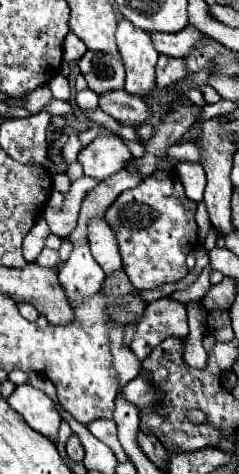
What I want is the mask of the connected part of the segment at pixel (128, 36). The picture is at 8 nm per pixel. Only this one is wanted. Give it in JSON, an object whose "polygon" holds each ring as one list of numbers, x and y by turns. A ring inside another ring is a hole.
{"polygon":[[120,20,116,44,126,68,124,90,128,94,146,98,154,88,154,66,158,60,158,52,152,48,148,32,134,28,128,24,128,20]]}

